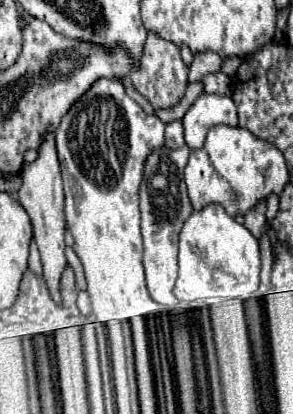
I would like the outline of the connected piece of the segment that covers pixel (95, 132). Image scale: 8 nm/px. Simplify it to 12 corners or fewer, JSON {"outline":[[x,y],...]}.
{"outline":[[97,79],[55,145],[93,317],[147,293],[139,185],[165,123]]}

